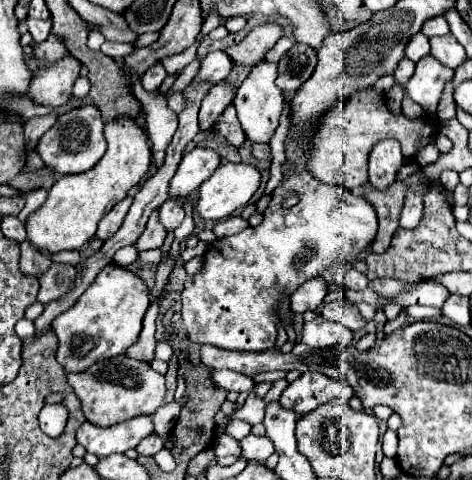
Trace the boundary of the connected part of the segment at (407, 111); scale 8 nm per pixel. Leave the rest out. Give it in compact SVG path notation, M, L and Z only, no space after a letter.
M406 94L404 95L402 100L402 112L408 118L418 118L425 115L422 107L412 101Z

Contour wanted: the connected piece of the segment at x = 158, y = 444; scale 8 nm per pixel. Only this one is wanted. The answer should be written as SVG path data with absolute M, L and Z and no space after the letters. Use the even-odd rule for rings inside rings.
M156 434L144 438L144 442L140 442L140 446L136 448L136 452L138 452L140 456L154 456L154 454L160 452L160 450L162 450L162 438L156 436Z

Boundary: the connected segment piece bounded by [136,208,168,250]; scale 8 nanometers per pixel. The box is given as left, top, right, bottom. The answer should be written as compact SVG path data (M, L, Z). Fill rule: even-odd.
M160 208L154 210L154 214L150 216L148 226L146 226L140 242L136 242L138 250L152 250L152 248L160 248L164 244L168 230L160 224L160 216L158 214L160 214Z

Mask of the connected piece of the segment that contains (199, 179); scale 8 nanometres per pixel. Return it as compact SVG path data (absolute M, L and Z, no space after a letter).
M196 146L192 152L186 152L176 170L176 176L170 182L170 196L172 198L190 196L194 190L200 188L204 180L208 180L214 174L218 166L220 156L210 148Z

